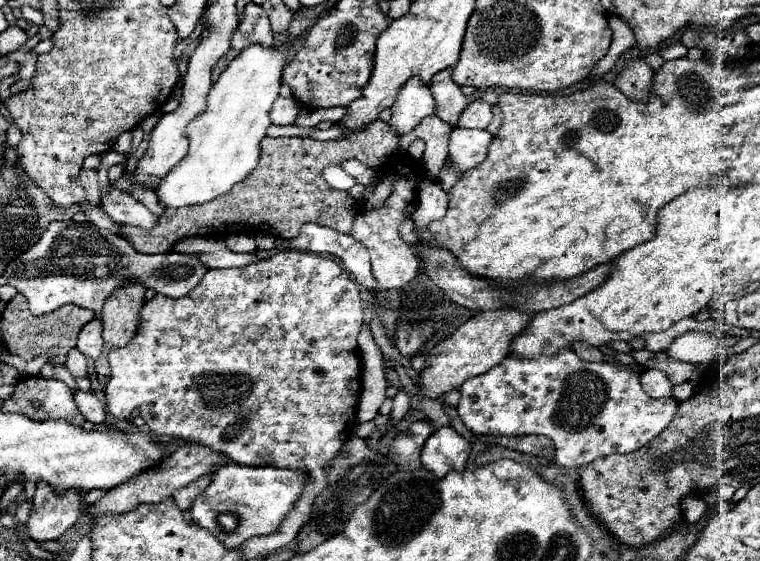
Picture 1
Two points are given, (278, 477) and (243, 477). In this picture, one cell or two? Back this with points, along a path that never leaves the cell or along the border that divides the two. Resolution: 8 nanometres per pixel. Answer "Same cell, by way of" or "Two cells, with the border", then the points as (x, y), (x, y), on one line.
Same cell, by way of (247, 473)

